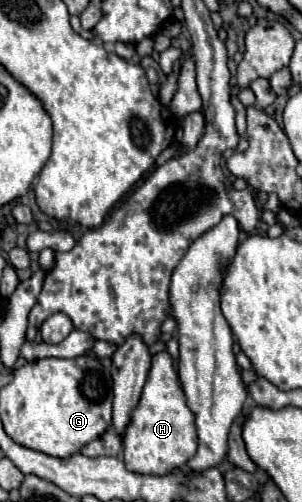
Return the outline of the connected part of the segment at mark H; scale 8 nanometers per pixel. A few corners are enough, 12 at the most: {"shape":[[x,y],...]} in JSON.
{"shape":[[169,352],[123,432],[125,466],[163,476],[197,452]]}

